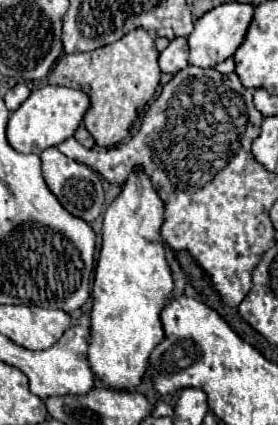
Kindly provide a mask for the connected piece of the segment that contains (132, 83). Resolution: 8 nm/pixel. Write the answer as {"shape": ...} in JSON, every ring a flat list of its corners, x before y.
{"shape":[[144,28,130,30,124,38,94,52,62,54,56,68,48,76,50,84,80,88,90,96,90,108,84,116,84,126,98,146,114,146,128,136,130,124,136,120,138,110,144,108,160,84,158,52,154,38]]}

